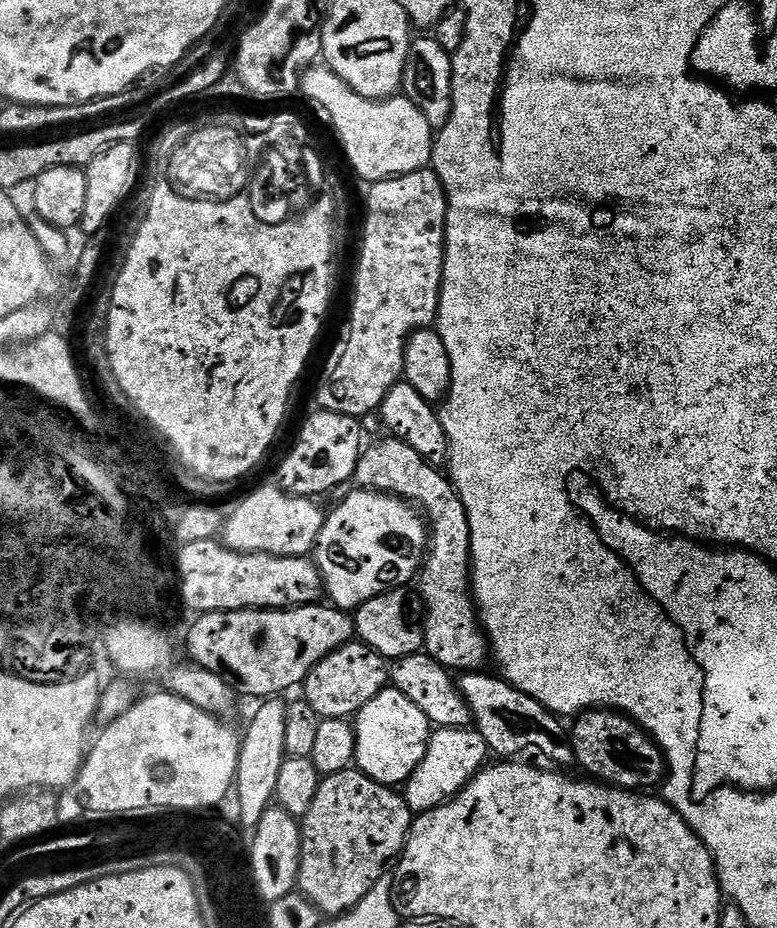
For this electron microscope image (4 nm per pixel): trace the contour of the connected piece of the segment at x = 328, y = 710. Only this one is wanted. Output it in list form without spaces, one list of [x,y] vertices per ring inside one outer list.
[[[353,642],[326,654],[322,662],[310,670],[302,685],[302,699],[314,709],[321,720],[348,720],[390,684],[390,664],[365,644]]]

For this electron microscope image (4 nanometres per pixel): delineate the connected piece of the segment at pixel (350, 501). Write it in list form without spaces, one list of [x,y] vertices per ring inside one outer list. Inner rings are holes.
[[[355,490],[333,512],[327,513],[314,549],[314,563],[320,572],[323,591],[335,607],[345,610],[361,608],[370,598],[393,588],[411,585],[423,565],[430,539],[425,517],[408,501],[375,490]]]

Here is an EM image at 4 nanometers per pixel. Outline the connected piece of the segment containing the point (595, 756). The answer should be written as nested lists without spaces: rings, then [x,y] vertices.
[[[589,710],[575,717],[573,724],[576,725],[570,728],[572,754],[575,763],[580,763],[591,779],[625,790],[652,790],[665,779],[663,752],[631,716],[611,710]]]

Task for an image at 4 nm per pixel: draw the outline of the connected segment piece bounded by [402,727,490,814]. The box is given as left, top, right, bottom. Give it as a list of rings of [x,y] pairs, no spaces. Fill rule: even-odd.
[[[439,728],[433,731],[427,752],[414,774],[405,781],[402,795],[413,813],[428,812],[452,799],[487,763],[488,744],[475,728]]]

